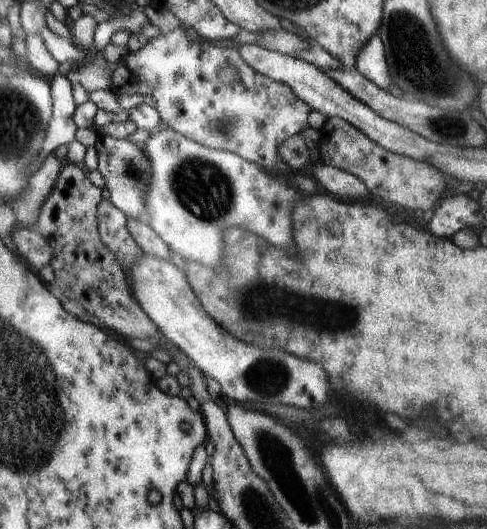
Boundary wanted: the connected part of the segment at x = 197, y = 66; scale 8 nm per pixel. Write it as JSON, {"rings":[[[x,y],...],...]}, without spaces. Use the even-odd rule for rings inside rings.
{"rings":[[[183,28],[154,37],[135,53],[127,53],[111,72],[109,88],[116,96],[148,95],[154,100],[161,120],[182,136],[204,145],[206,148],[230,151],[248,162],[257,164],[270,174],[292,174],[293,170],[283,163],[280,146],[288,138],[307,128],[306,122],[312,108],[302,102],[292,89],[280,81],[250,68],[234,48],[220,48],[212,44],[198,44],[186,37]],[[232,64],[237,69],[239,80],[232,86],[219,75],[220,69]]]}

